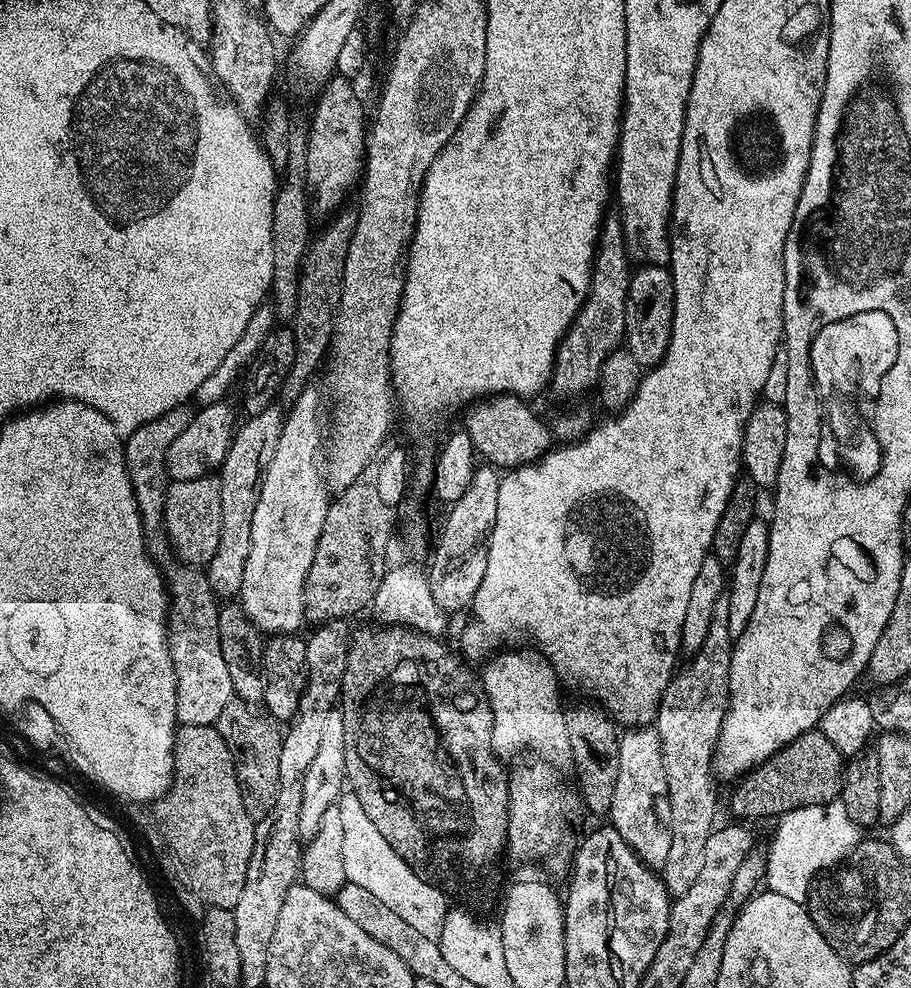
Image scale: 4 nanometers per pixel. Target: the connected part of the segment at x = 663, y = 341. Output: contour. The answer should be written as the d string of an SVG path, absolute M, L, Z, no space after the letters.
M662 264L637 267L628 281L623 347L639 362L641 369L656 367L670 346L674 318L674 286L671 271Z

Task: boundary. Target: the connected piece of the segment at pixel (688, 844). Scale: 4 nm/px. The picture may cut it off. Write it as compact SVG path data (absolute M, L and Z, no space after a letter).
M722 595L714 606L714 618L706 640L697 652L691 653L692 661L673 675L660 699L660 709L656 711L654 727L660 739L662 766L666 770L666 819L670 828L670 854L666 854L662 879L672 898L686 894L686 890L690 890L691 884L697 880L702 870L706 838L710 838L717 823L717 781L712 771L712 759L730 698L733 643L728 626L728 597Z

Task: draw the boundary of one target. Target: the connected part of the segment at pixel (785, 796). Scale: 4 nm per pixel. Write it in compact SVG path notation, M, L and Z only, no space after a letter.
M813 730L794 738L781 752L776 752L766 762L751 768L735 781L732 792L733 817L752 822L767 810L773 818L779 818L790 810L802 806L818 806L833 803L840 795L844 777L845 757L827 741L819 730Z

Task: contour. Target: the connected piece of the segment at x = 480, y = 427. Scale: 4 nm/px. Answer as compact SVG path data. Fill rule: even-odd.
M493 394L473 403L463 413L462 431L468 435L477 453L497 469L511 470L531 464L553 447L553 429L549 425L547 428L524 404L527 403L519 396Z

